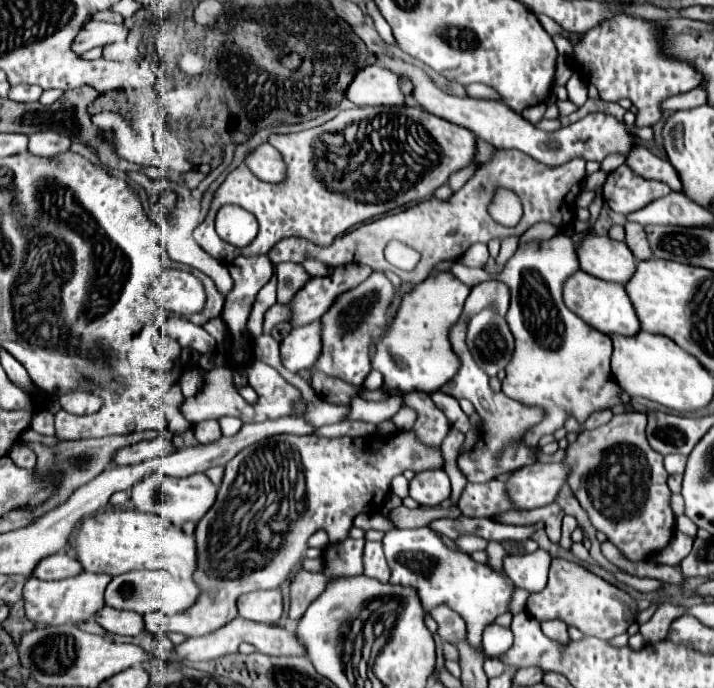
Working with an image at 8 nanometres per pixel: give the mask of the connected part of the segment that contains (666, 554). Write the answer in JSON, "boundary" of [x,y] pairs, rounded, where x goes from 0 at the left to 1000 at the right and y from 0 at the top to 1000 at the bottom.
{"boundary":[[[945,775],[943,783],[934,789],[934,795],[915,804],[909,813],[917,815],[917,818],[926,818],[926,821],[951,821],[951,815],[968,801],[968,795],[971,795],[968,778]]]}

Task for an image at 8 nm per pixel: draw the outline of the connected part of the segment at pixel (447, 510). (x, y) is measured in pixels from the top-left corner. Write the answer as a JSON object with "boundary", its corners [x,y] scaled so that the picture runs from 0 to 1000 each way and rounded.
{"boundary":[[[629,734],[629,737],[601,737],[601,740],[570,740],[570,737],[556,737],[545,746],[545,751],[553,757],[553,763],[562,769],[562,766],[592,766],[598,763],[601,757],[606,754],[640,754],[646,751],[648,746],[643,743],[640,734]]]}

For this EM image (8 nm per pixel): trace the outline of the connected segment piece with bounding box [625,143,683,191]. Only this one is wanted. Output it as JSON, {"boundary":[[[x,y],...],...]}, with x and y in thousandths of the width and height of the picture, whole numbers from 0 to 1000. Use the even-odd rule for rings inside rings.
{"boundary":[[[889,208],[881,219],[878,237],[889,251],[895,251],[903,260],[917,260],[917,263],[929,263],[934,266],[943,278],[957,278],[954,260],[948,254],[948,249],[943,246],[943,240],[920,225],[915,225],[906,214]]]}

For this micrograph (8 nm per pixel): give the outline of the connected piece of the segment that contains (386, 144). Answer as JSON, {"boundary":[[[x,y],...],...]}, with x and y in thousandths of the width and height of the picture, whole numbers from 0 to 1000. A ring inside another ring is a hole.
{"boundary":[[[567,153],[564,156],[500,156],[500,158],[489,158],[489,161],[475,164],[469,173],[458,176],[450,185],[419,190],[419,193],[405,193],[405,196],[380,196],[377,208],[385,217],[391,217],[391,222],[396,225],[396,231],[402,237],[402,263],[388,266],[388,269],[385,266],[368,266],[343,240],[326,246],[318,254],[318,260],[312,263],[312,269],[304,275],[287,324],[282,324],[270,336],[273,350],[296,374],[307,376],[310,382],[315,382],[315,379],[324,382],[329,374],[335,374],[335,368],[340,368],[340,371],[377,368],[388,350],[394,350],[396,344],[408,344],[408,342],[430,344],[430,347],[447,353],[447,356],[461,356],[472,342],[483,339],[494,327],[511,324],[514,318],[522,318],[528,313],[536,313],[542,307],[564,301],[576,292],[601,289],[609,281],[612,272],[626,266],[632,251],[646,249],[651,243],[660,243],[665,237],[665,225],[668,225],[668,199],[660,190],[654,190],[651,185],[634,182],[634,179],[606,167],[606,164],[598,164],[590,156],[567,156]],[[494,179],[514,179],[517,188],[525,190],[525,217],[517,222],[517,231],[514,231],[514,219],[511,222],[503,219],[500,225],[494,225],[492,217],[489,217],[483,222],[483,217],[480,219],[472,217],[475,211],[458,205],[458,199],[455,199],[455,193],[480,193]],[[321,295],[346,304],[363,321],[363,339],[360,339],[357,350],[352,356],[346,356],[343,362],[335,362],[324,353],[315,353],[301,339],[301,313],[312,298],[321,298]]]}

